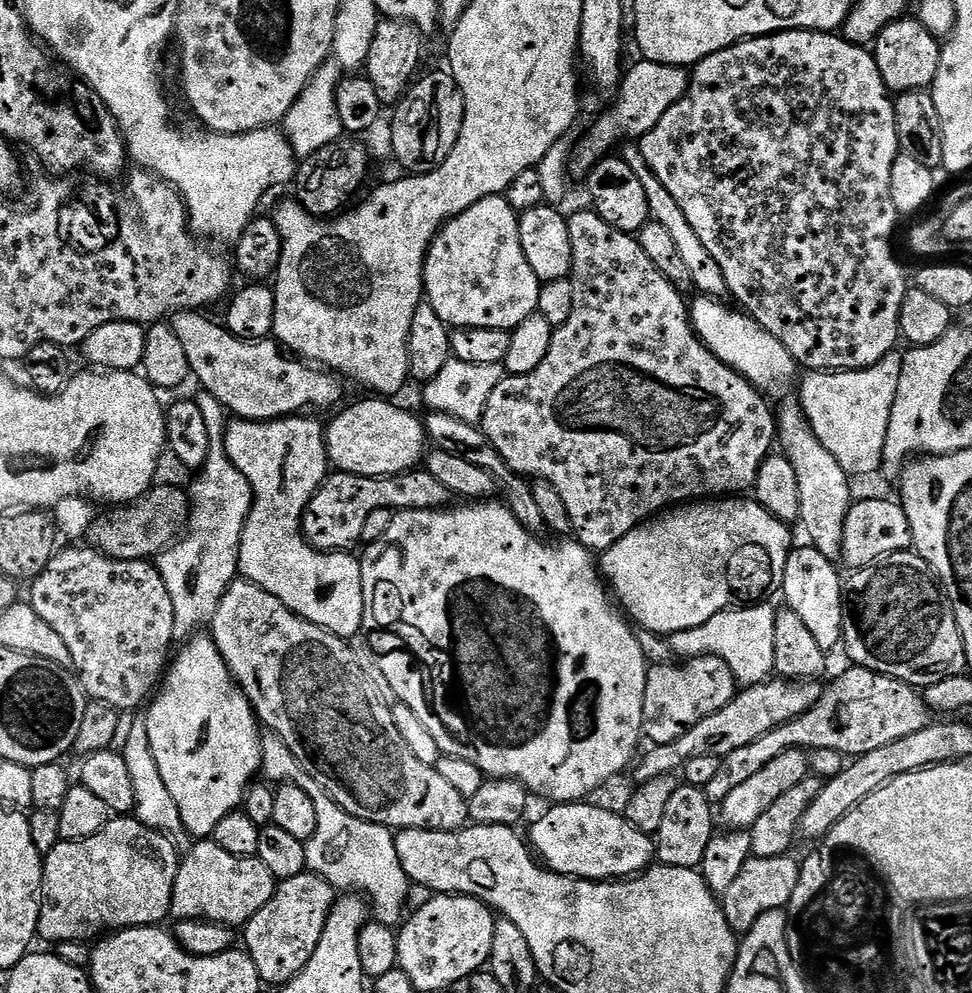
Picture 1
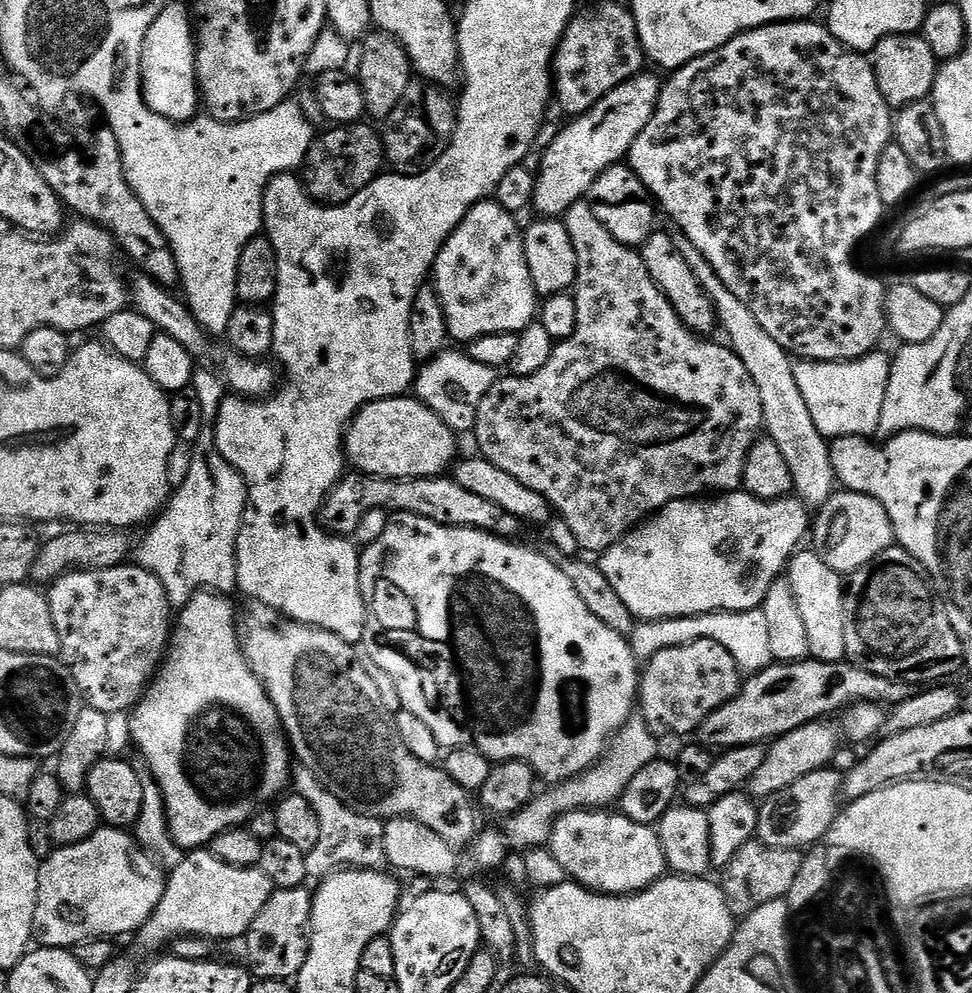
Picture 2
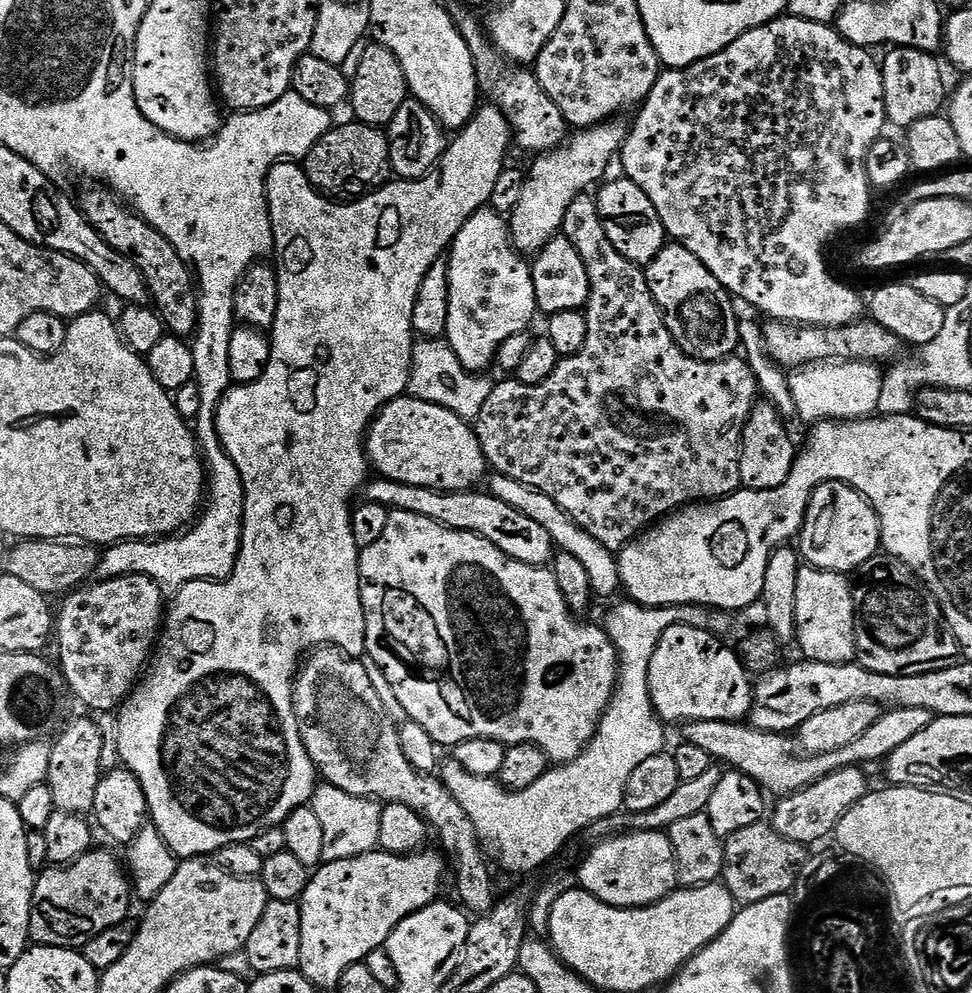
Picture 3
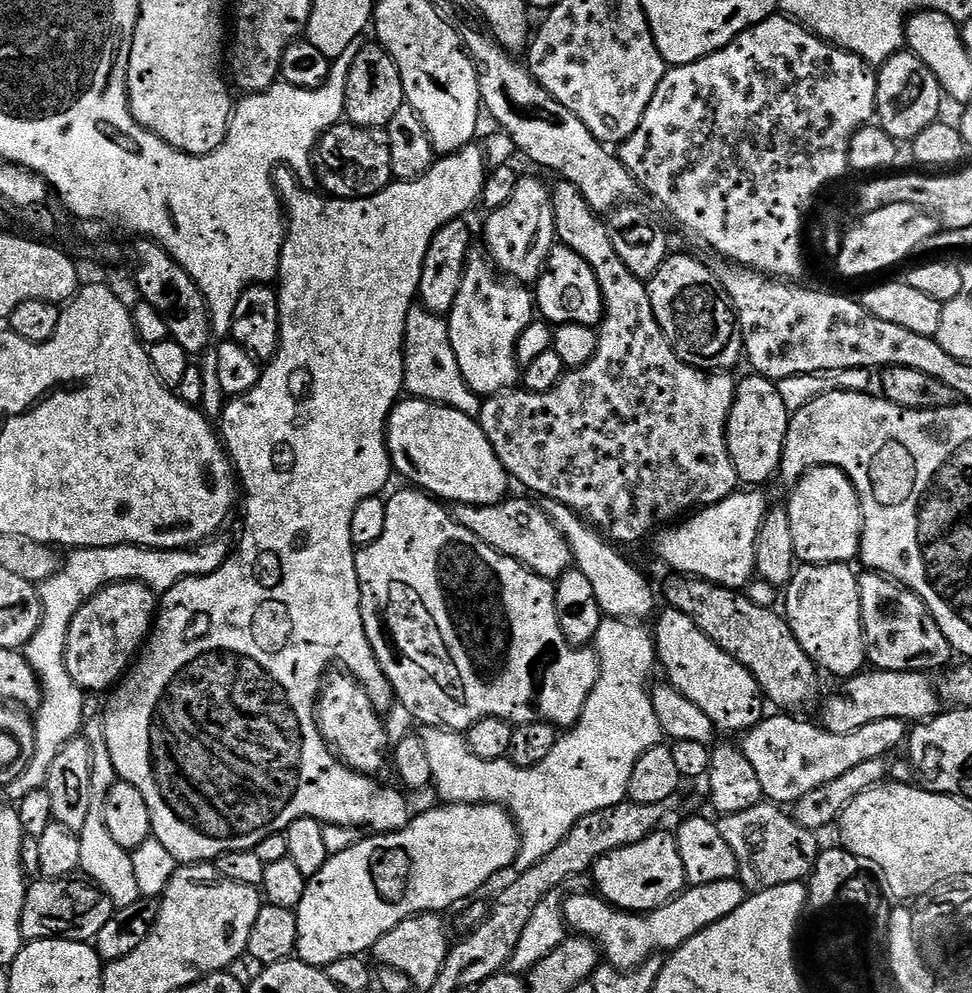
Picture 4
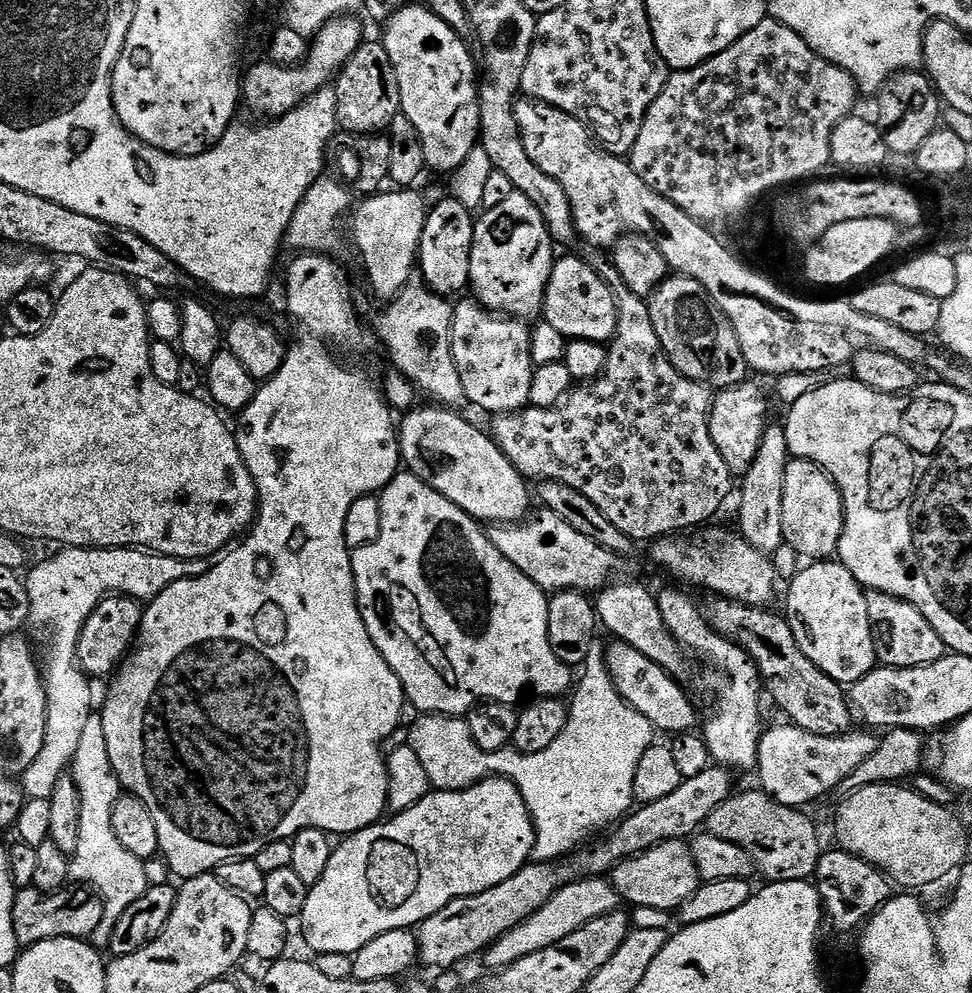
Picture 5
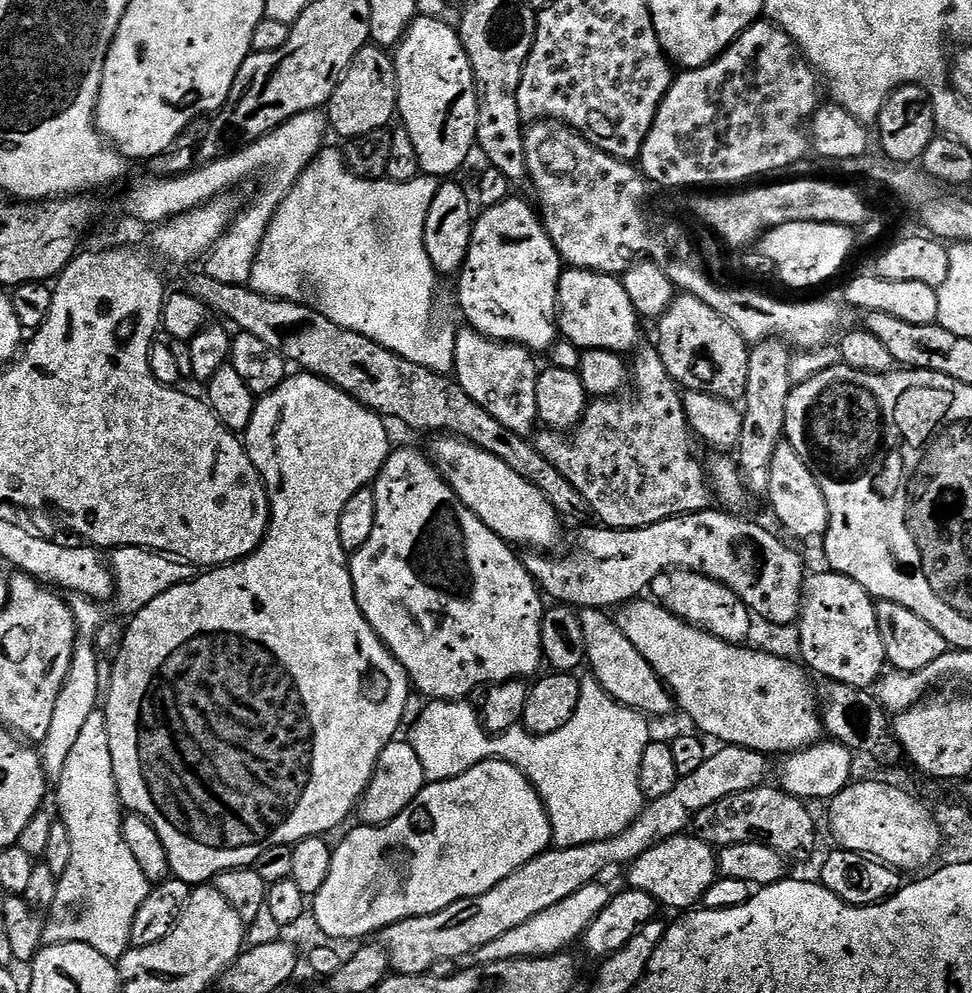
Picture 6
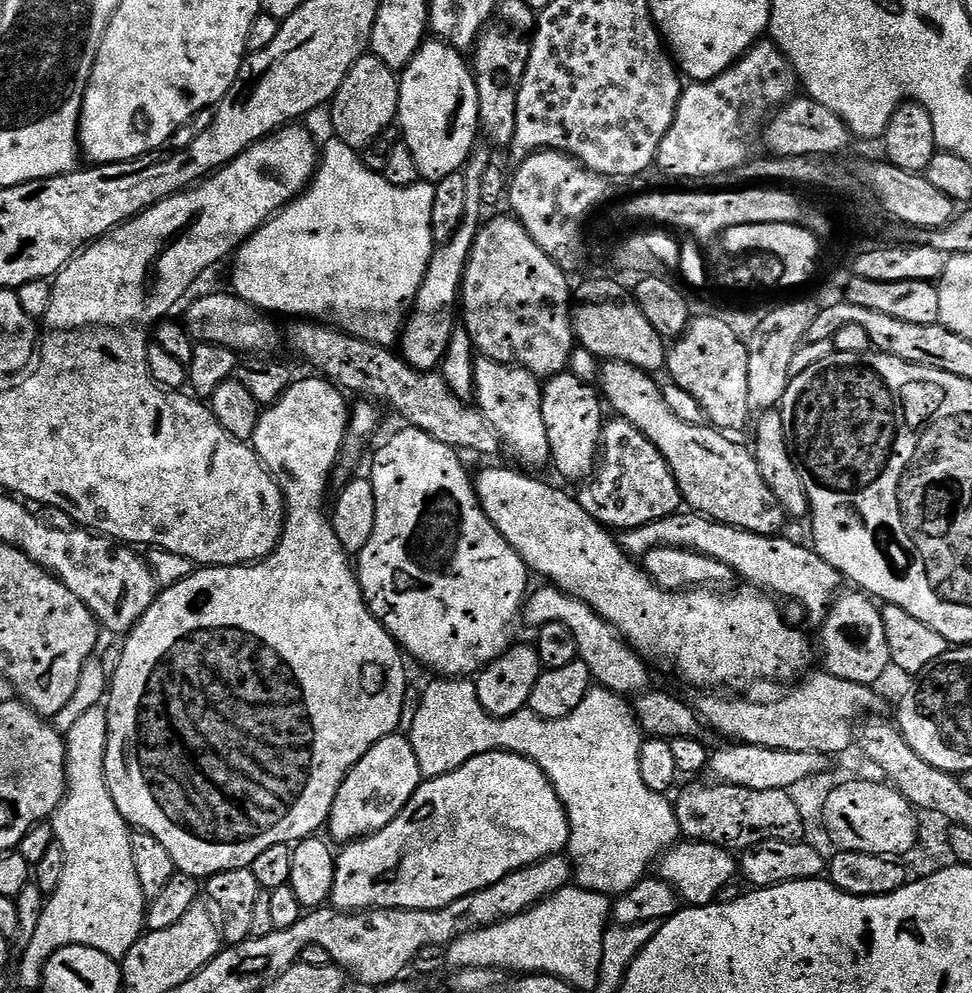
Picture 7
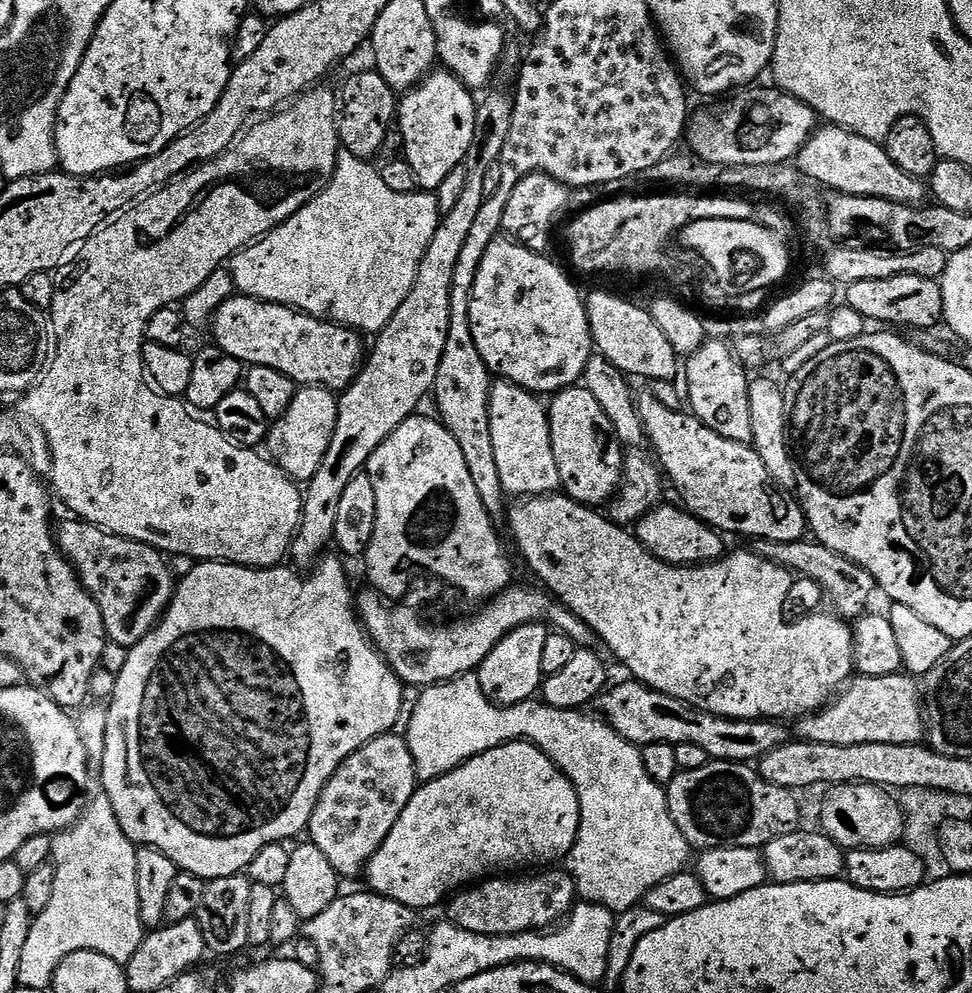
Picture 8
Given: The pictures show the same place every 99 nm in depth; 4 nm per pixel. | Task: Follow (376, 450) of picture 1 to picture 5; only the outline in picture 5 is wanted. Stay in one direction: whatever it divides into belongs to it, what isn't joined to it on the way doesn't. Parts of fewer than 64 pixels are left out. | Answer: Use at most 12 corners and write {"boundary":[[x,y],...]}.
{"boundary":[[444,406],[398,428],[407,471],[477,522],[527,517],[529,481]]}

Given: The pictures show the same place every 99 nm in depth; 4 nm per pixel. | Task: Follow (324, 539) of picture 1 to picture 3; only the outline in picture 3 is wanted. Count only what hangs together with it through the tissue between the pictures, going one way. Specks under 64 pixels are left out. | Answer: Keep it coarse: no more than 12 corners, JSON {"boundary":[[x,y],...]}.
{"boundary":[[372,478],[367,502],[473,532],[523,564],[552,536],[487,490],[441,492]]}

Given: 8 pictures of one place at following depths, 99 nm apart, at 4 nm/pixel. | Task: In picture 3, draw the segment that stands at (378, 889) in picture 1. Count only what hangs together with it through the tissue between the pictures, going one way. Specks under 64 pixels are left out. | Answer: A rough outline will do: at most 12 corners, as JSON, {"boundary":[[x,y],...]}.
{"boundary":[[317,787],[322,825],[322,861],[377,851],[377,801]]}

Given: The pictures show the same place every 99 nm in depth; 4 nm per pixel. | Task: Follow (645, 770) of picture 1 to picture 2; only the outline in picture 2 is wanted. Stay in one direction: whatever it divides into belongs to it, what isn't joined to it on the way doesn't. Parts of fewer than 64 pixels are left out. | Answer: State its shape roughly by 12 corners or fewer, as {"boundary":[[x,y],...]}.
{"boundary":[[773,662],[700,723],[709,750],[764,744],[913,685],[847,662]]}

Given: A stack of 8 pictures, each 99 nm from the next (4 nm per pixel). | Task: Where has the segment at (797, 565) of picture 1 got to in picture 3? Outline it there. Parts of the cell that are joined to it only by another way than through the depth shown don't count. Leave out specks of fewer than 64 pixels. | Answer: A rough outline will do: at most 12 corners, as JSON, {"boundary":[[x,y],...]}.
{"boundary":[[801,567],[795,643],[804,660],[856,660],[843,572]]}

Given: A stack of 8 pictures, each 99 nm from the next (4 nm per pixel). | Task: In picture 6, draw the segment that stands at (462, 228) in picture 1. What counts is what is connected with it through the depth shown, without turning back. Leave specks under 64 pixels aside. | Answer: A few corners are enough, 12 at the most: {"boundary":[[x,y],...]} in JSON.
{"boundary":[[461,327],[456,383],[520,436],[537,427],[533,353]]}

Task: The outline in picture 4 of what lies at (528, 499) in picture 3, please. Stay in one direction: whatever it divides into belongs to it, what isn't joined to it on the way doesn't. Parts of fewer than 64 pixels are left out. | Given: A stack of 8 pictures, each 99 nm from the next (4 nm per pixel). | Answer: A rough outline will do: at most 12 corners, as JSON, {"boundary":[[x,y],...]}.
{"boundary":[[556,500],[568,539],[605,617],[647,621],[656,596],[623,551]]}

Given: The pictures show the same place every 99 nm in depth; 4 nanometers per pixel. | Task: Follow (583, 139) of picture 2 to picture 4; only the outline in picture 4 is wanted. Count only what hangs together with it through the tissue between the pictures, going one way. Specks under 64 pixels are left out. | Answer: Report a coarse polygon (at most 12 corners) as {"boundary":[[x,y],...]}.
{"boundary":[[521,175],[484,236],[505,277],[535,285],[558,244],[549,185]]}

